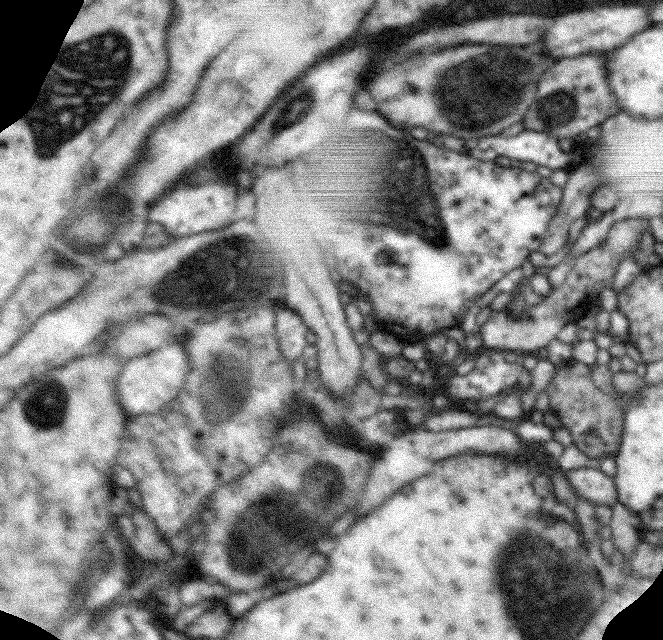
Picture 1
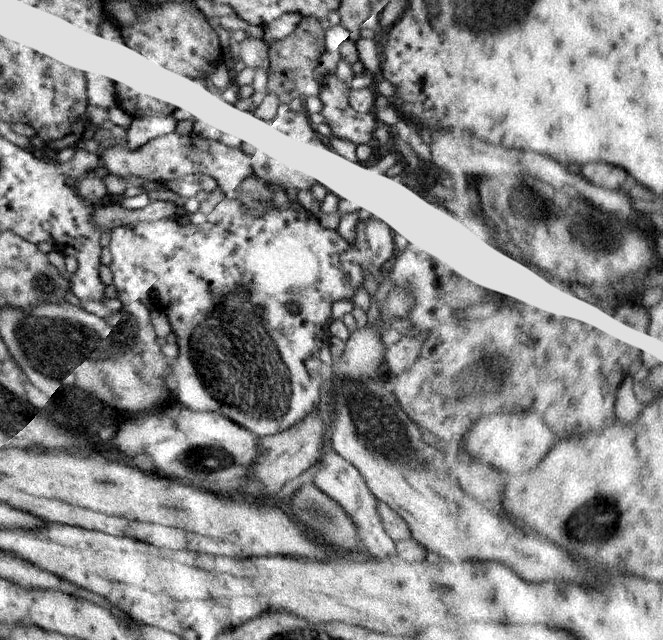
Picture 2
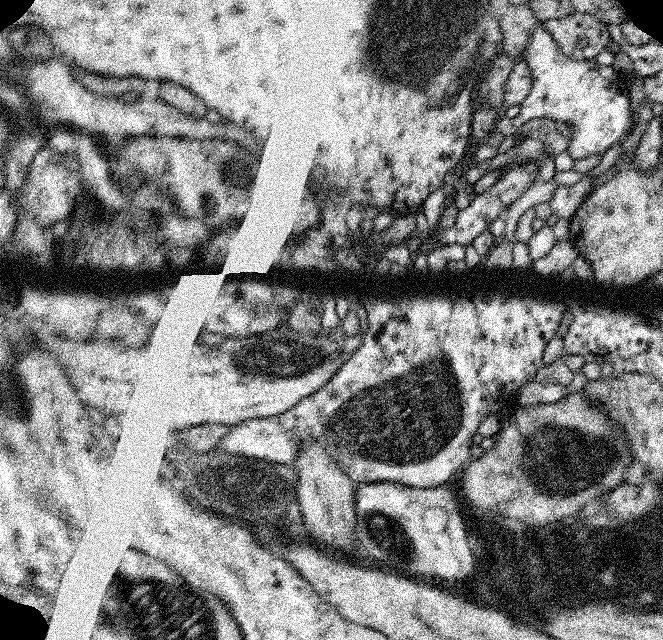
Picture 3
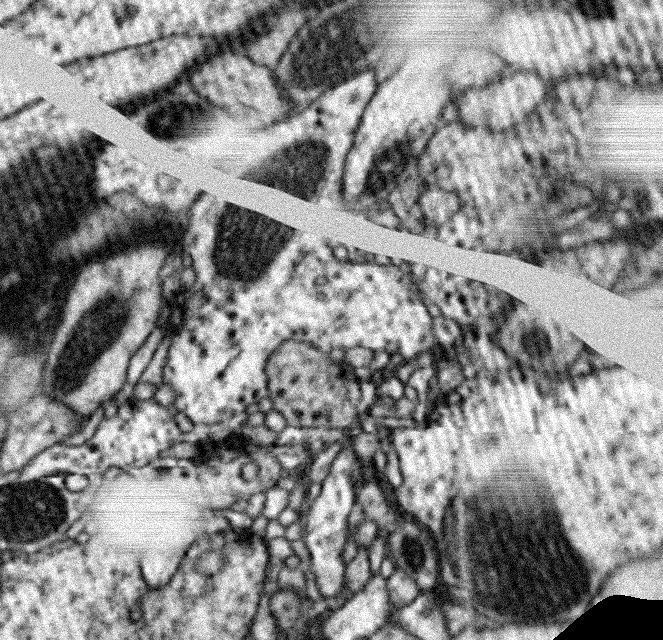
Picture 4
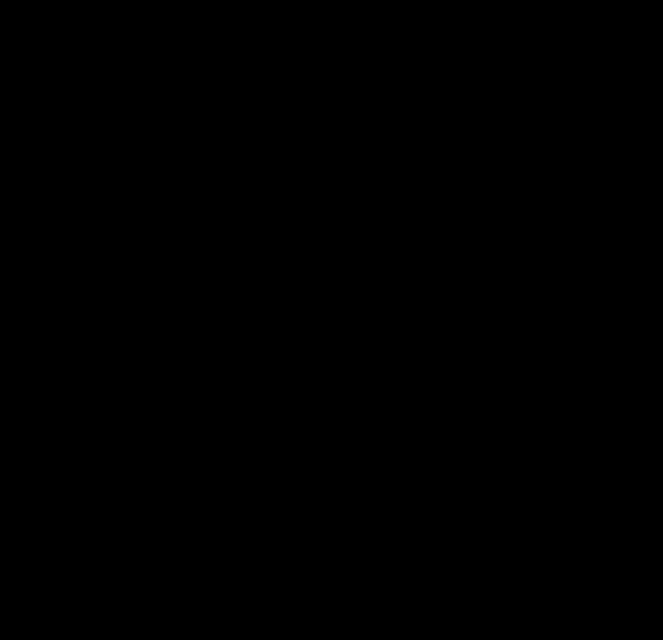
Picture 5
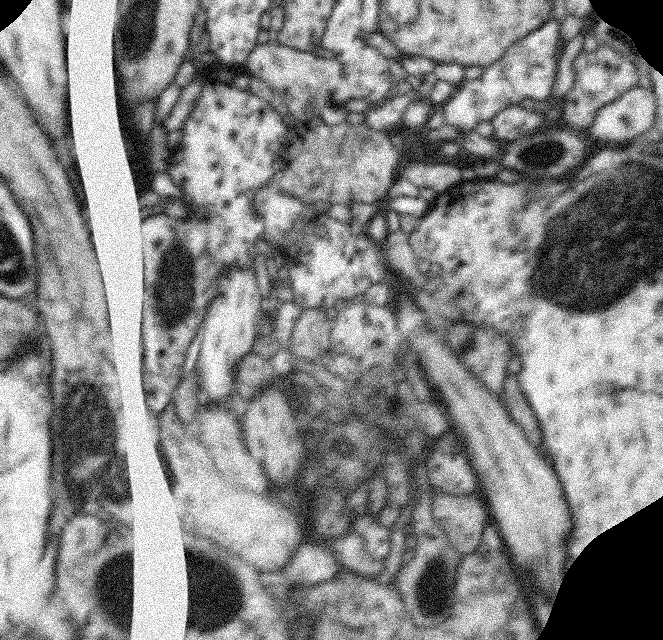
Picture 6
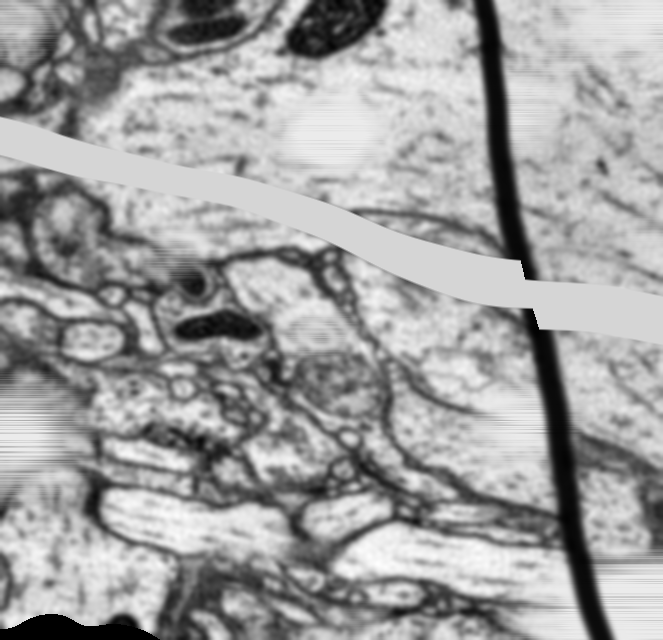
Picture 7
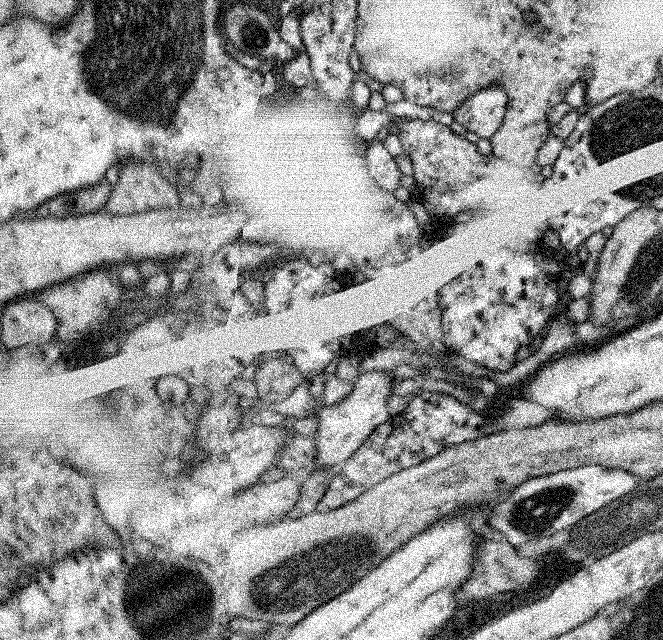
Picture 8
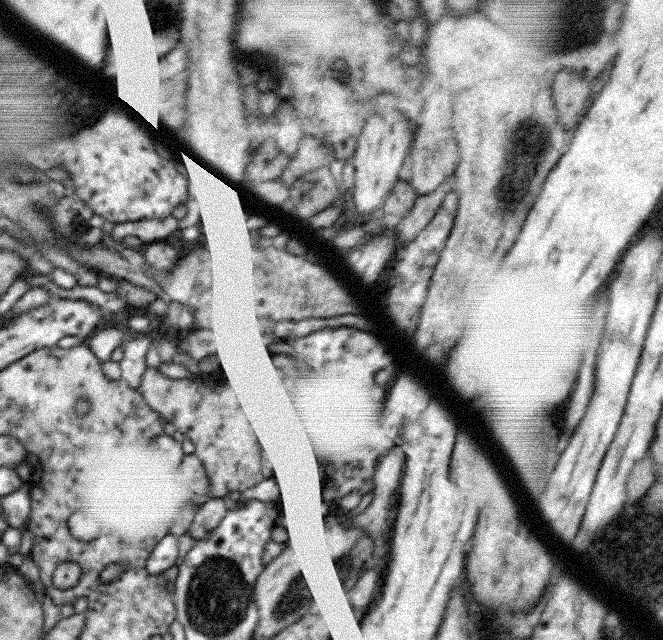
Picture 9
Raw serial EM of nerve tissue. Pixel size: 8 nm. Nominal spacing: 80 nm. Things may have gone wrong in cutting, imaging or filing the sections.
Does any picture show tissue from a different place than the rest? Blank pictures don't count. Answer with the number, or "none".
7

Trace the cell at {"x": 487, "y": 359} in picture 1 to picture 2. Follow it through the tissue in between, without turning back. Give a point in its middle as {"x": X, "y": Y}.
{"x": 347, "y": 124}

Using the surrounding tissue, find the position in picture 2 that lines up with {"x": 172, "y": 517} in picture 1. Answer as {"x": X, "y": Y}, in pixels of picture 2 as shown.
{"x": 639, "y": 321}

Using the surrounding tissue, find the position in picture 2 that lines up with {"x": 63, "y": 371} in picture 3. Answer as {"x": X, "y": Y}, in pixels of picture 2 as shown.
{"x": 481, "y": 552}

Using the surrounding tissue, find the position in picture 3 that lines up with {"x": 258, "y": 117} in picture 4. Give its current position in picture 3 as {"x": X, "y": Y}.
{"x": 346, "y": 490}

